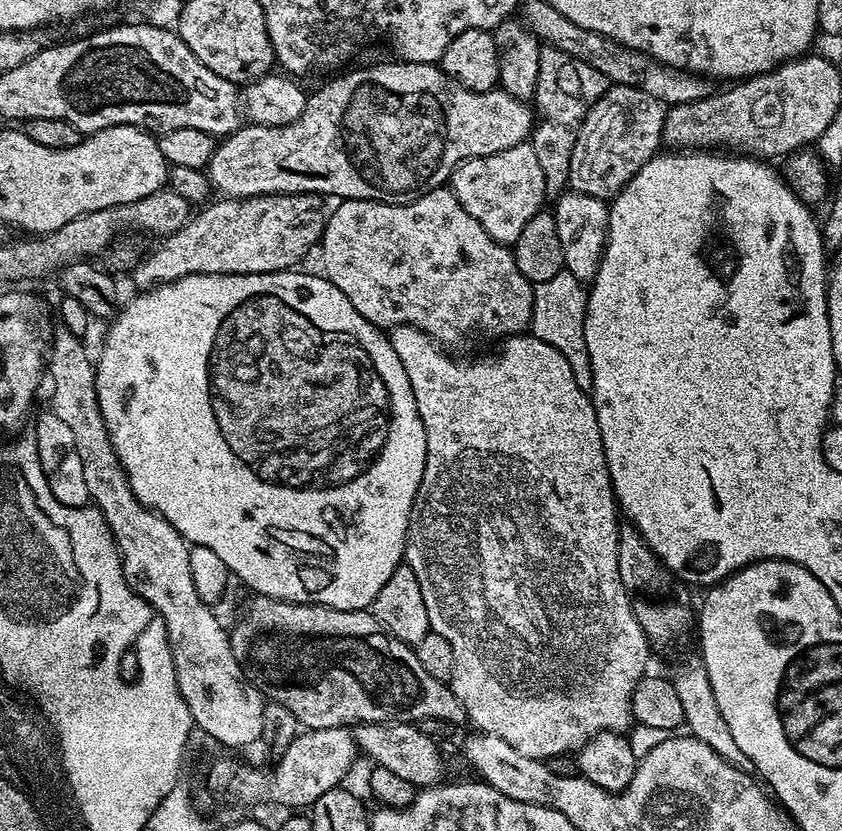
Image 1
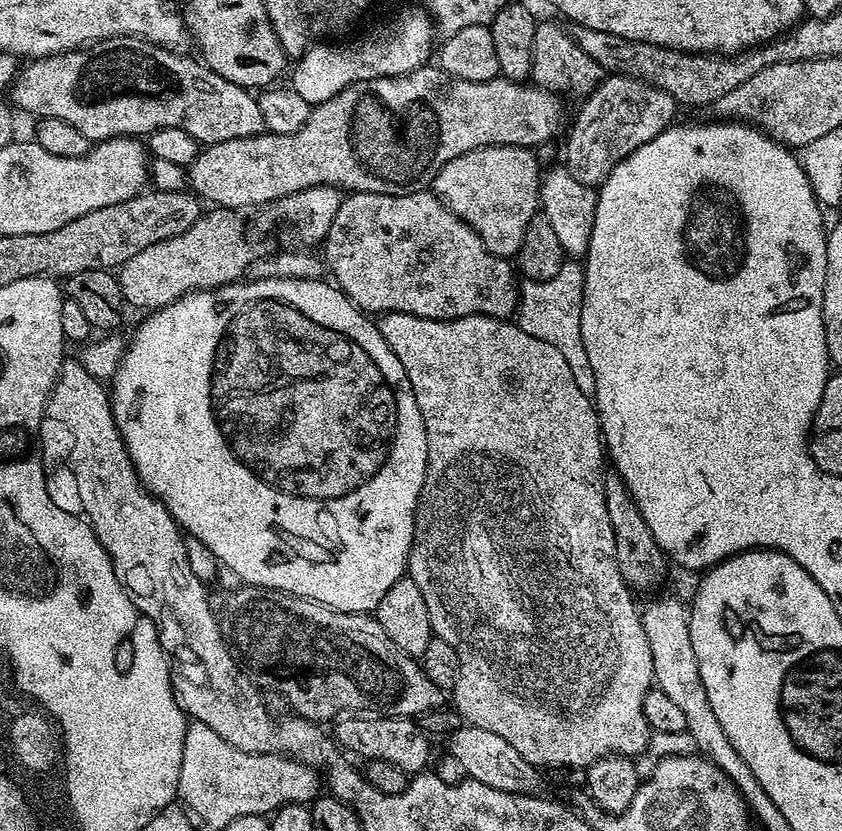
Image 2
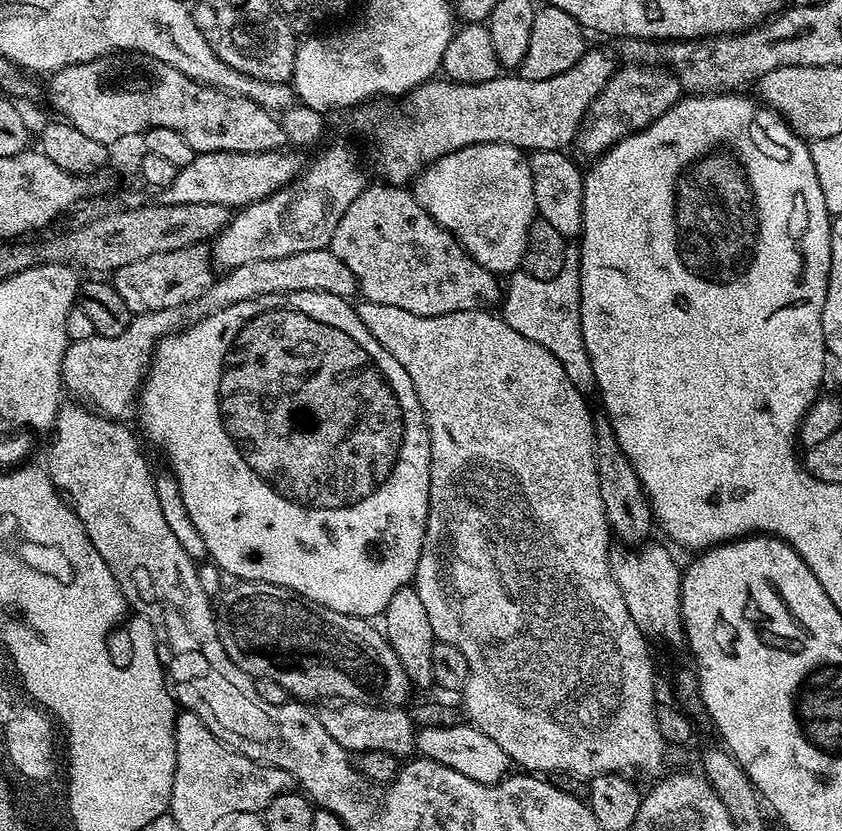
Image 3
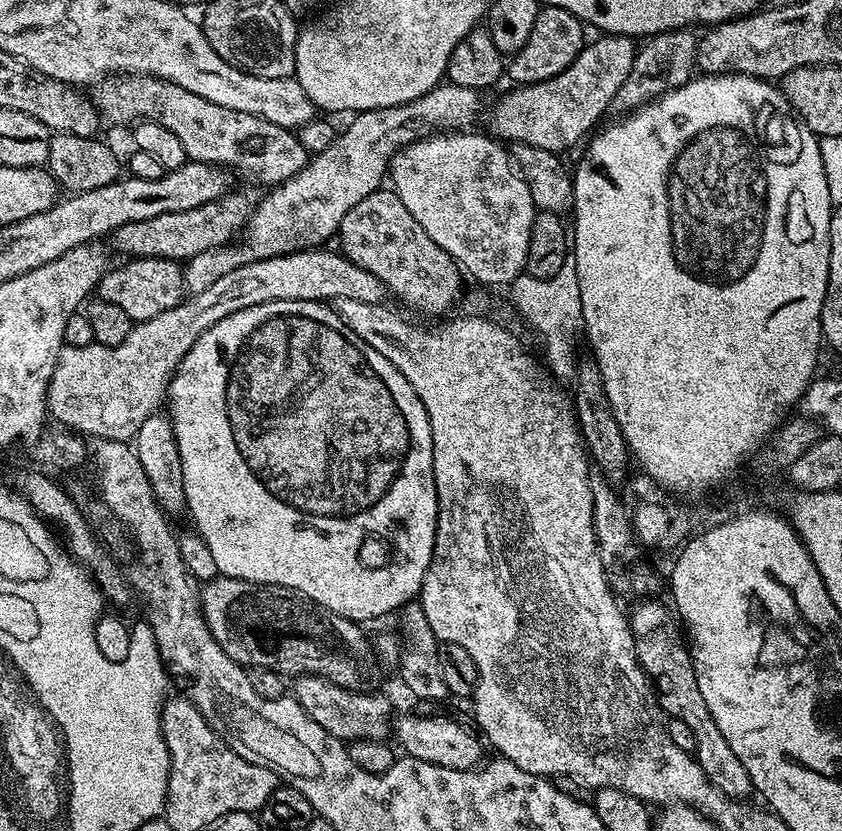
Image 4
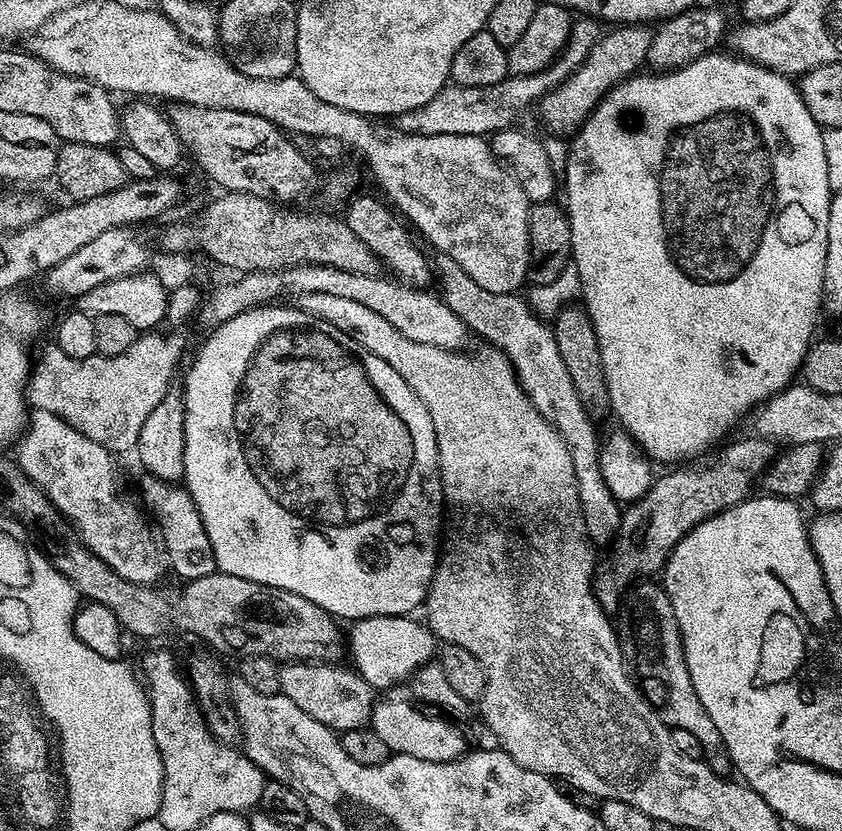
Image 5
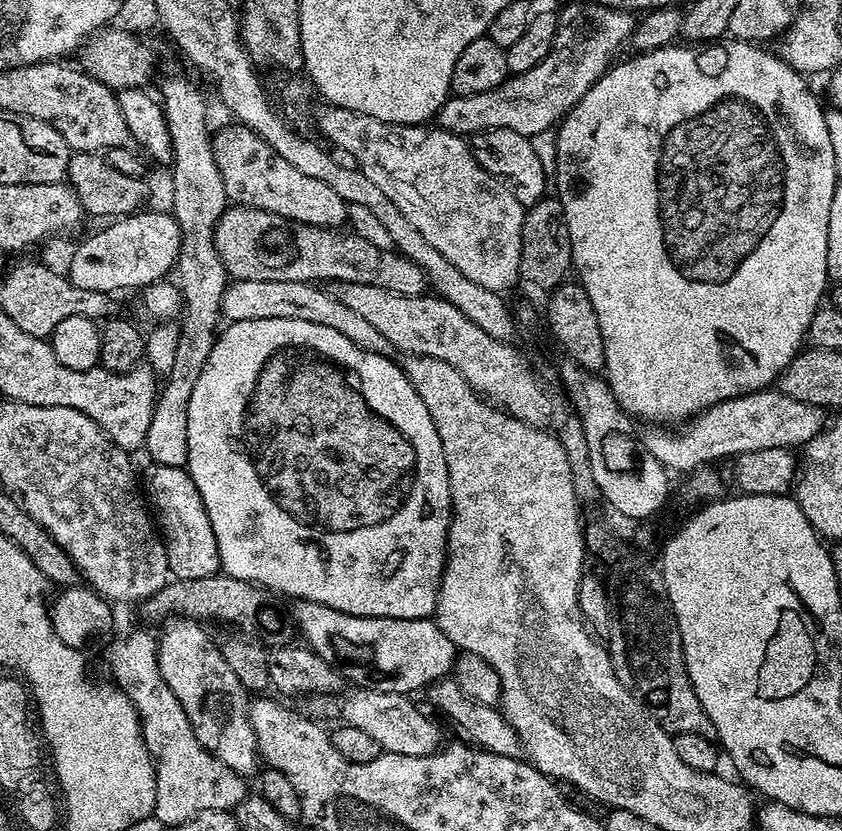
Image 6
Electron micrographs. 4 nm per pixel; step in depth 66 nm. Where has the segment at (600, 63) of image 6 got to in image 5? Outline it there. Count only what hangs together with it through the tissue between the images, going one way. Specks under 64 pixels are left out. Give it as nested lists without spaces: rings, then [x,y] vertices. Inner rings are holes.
[[[576,18],[572,22],[572,36],[564,51],[552,61],[549,68],[535,72],[529,76],[510,76],[494,86],[458,86],[449,83],[426,106],[418,110],[403,112],[395,117],[399,131],[404,134],[433,136],[434,134],[458,134],[459,136],[491,137],[493,132],[501,132],[504,128],[513,127],[528,111],[539,105],[540,99],[556,88],[567,78],[590,54],[590,50],[602,36],[602,24],[591,18]]]

